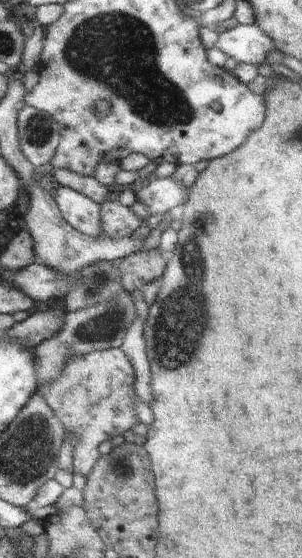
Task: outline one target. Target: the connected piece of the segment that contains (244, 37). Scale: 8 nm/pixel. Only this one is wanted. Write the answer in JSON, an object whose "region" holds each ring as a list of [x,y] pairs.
{"region":[[[252,23],[237,25],[219,34],[215,42],[226,56],[235,58],[237,62],[260,65],[265,62],[266,54],[273,49],[271,38]]]}

